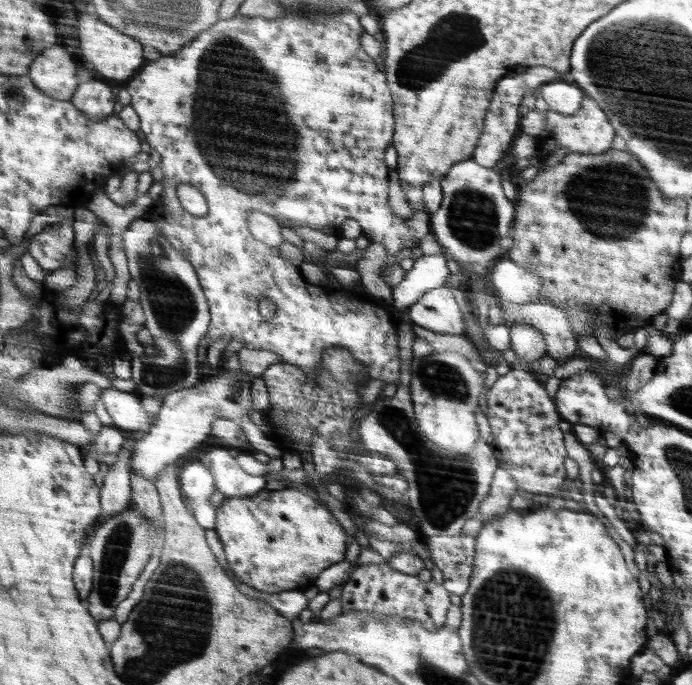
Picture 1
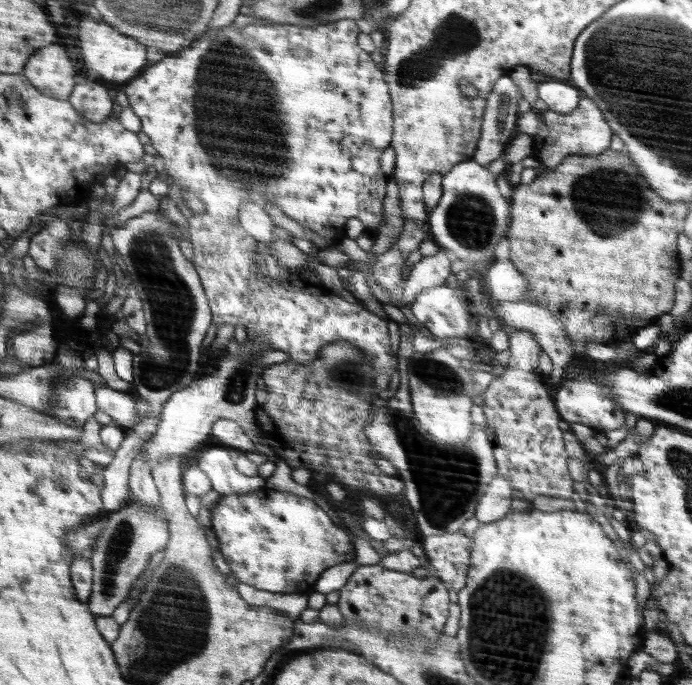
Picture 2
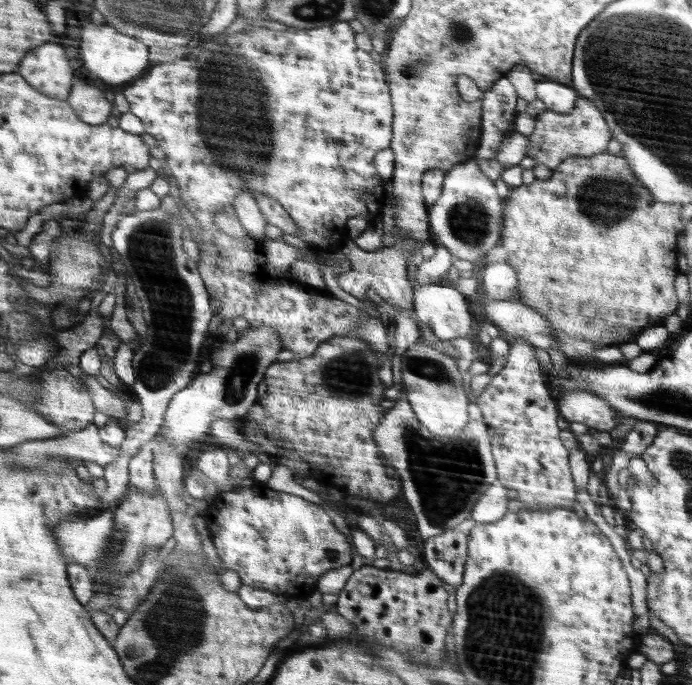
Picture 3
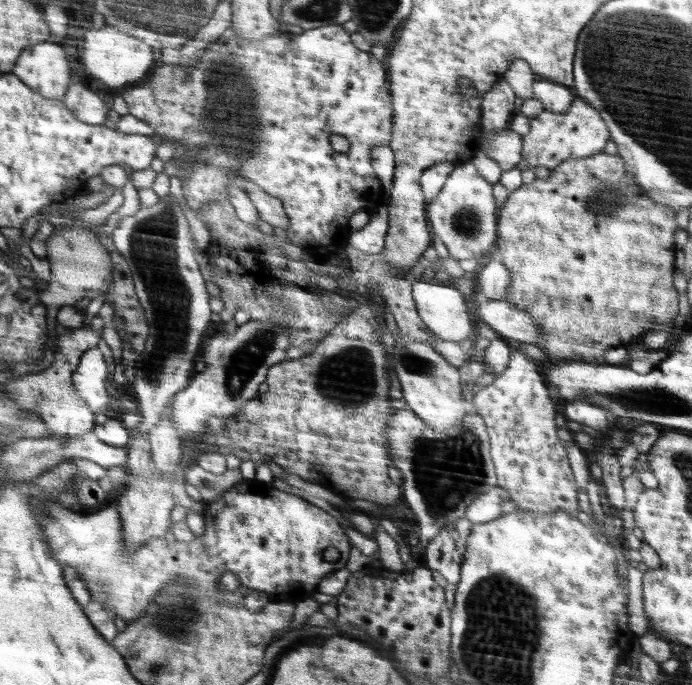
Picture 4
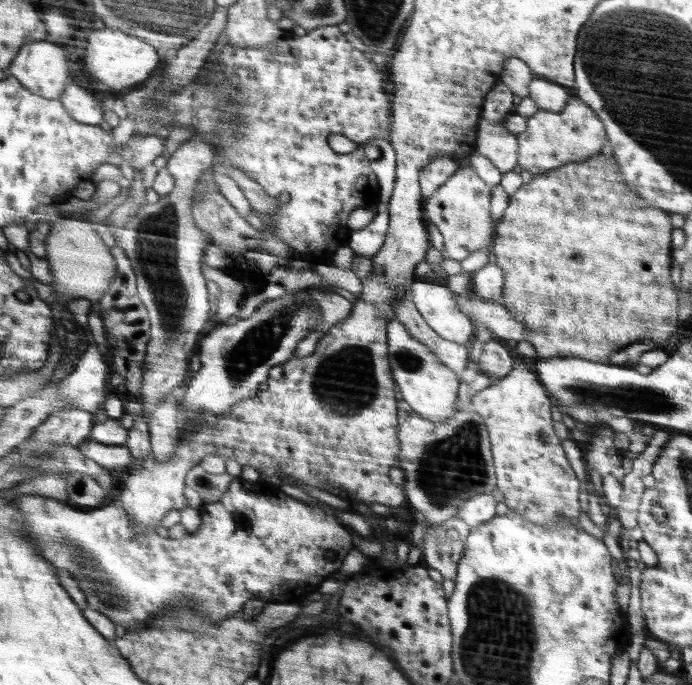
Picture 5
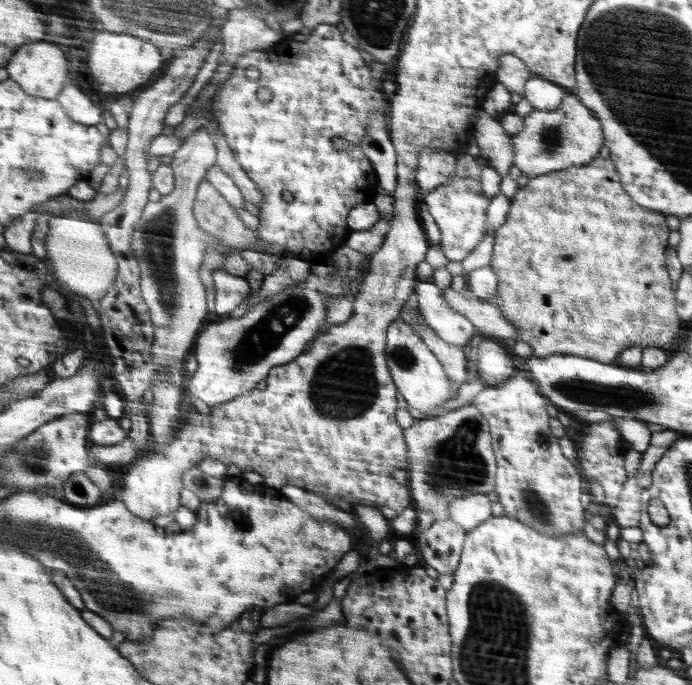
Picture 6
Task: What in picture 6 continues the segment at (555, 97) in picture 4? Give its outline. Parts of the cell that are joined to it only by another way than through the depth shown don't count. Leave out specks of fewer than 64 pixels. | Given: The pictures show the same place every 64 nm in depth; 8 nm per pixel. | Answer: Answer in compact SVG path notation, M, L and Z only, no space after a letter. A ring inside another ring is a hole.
M533 75L526 84L522 97L531 103L535 110L554 110L568 96L562 85Z

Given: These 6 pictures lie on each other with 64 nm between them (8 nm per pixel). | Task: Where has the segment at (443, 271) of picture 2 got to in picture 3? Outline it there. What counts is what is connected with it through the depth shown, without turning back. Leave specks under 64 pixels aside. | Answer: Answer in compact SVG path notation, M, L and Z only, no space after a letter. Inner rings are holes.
M436 243L436 252L416 269L416 277L411 282L412 289L418 286L428 286L442 282L442 278L448 275L452 265L452 253L444 246Z

